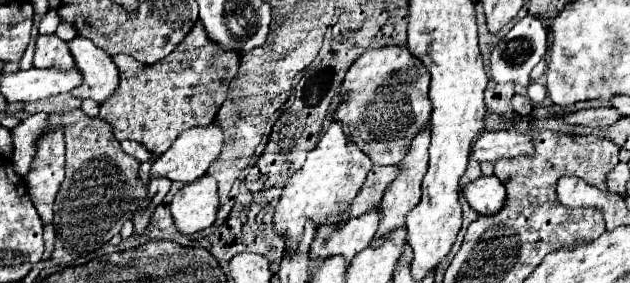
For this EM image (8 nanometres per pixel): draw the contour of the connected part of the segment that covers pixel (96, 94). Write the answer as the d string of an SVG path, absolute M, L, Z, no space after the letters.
M76 36L68 42L68 48L76 60L76 68L82 74L82 84L72 90L76 98L92 98L98 104L114 94L118 88L118 70L112 58L90 40Z

